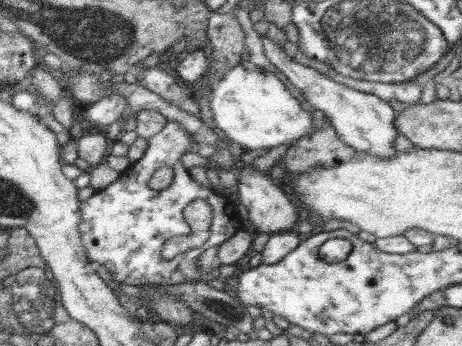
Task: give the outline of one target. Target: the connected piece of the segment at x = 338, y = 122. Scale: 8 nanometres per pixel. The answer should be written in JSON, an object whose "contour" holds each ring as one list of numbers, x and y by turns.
{"contour":[[261,38,261,40,264,54,269,61,285,74,292,87,299,89,307,103,311,104,314,109,319,109,331,121,331,127,337,131,339,139,345,145,383,158,389,158,397,152,395,151,395,138,398,134,395,126,397,113,389,102,382,101,371,93,363,93,337,83,319,70,305,66,301,62,295,62,289,58,281,46,275,45,271,39]]}

